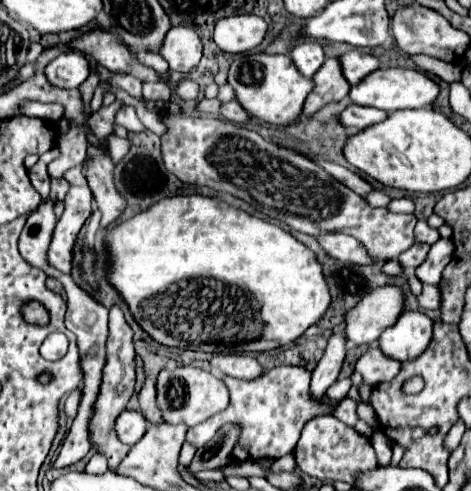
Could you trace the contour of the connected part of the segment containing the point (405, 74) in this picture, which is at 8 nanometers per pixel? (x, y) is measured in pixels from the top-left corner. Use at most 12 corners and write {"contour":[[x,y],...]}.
{"contour":[[378,68],[348,94],[384,112],[422,108],[438,84],[418,70]]}

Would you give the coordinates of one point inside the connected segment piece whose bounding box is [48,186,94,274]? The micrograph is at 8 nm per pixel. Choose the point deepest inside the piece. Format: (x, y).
(78, 202)

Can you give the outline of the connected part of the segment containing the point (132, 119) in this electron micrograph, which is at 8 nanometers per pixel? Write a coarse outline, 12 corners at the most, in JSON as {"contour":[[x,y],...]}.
{"contour":[[134,106],[116,112],[116,124],[128,132],[142,132]]}

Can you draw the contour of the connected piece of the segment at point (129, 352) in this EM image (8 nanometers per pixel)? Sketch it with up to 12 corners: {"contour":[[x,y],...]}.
{"contour":[[110,308],[92,444],[108,470],[124,460],[114,424],[136,386],[134,330]]}

